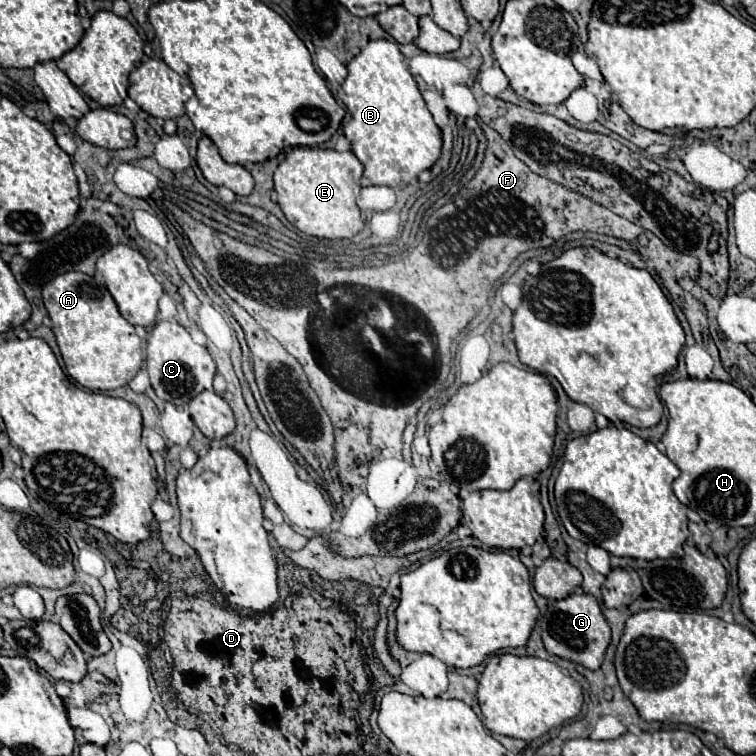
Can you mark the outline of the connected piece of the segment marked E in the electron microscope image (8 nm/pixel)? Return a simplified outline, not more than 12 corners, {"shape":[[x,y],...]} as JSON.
{"shape":[[293,147],[274,173],[278,205],[302,233],[364,229],[352,151]]}

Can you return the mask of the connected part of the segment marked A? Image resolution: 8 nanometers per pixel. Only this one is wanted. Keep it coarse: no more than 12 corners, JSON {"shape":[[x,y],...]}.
{"shape":[[68,271],[42,299],[66,371],[110,391],[142,339],[106,285]]}

